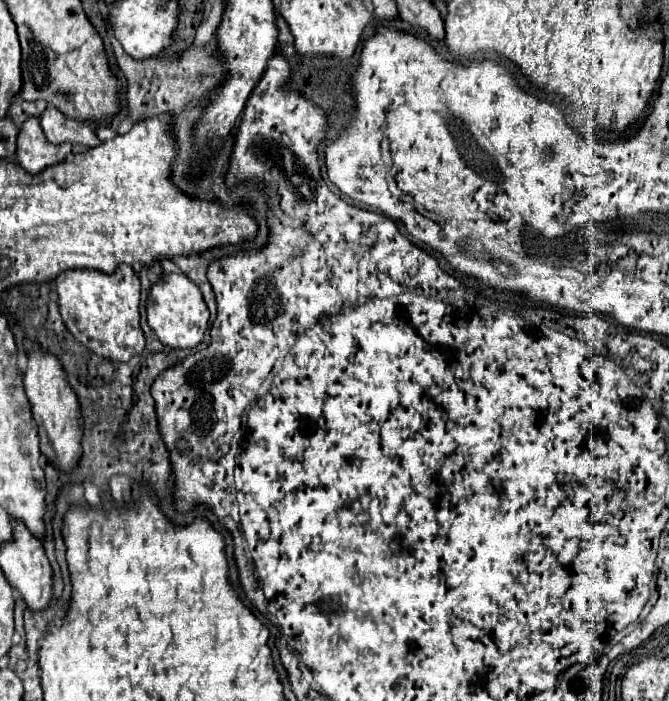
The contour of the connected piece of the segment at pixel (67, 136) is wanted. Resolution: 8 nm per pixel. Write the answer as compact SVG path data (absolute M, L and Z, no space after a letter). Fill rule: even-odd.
M48 106L42 112L40 126L52 144L70 142L73 146L79 144L86 148L94 148L101 143L92 124L70 120L62 112L58 112L58 108L54 106Z

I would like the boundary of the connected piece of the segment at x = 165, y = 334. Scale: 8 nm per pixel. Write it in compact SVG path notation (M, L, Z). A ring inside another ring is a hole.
M164 274L162 280L154 284L146 302L146 314L148 326L154 330L158 340L170 348L196 348L204 340L210 318L200 288L184 274Z

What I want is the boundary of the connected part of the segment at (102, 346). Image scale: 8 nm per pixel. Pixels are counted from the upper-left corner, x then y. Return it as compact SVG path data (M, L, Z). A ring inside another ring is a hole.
M126 264L112 274L98 270L68 270L58 276L56 292L62 320L70 334L106 360L128 362L144 350L144 332L140 328L140 280Z

